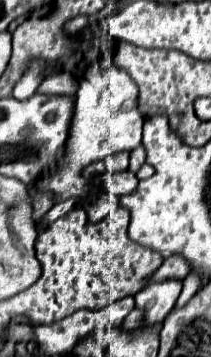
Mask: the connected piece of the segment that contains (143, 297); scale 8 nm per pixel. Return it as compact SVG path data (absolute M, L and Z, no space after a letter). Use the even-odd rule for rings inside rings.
M166 279L166 281L150 283L148 287L144 287L134 297L136 299L136 309L144 311L144 315L146 315L146 325L148 327L164 321L164 317L176 305L176 301L180 297L180 291L182 291L182 281Z

